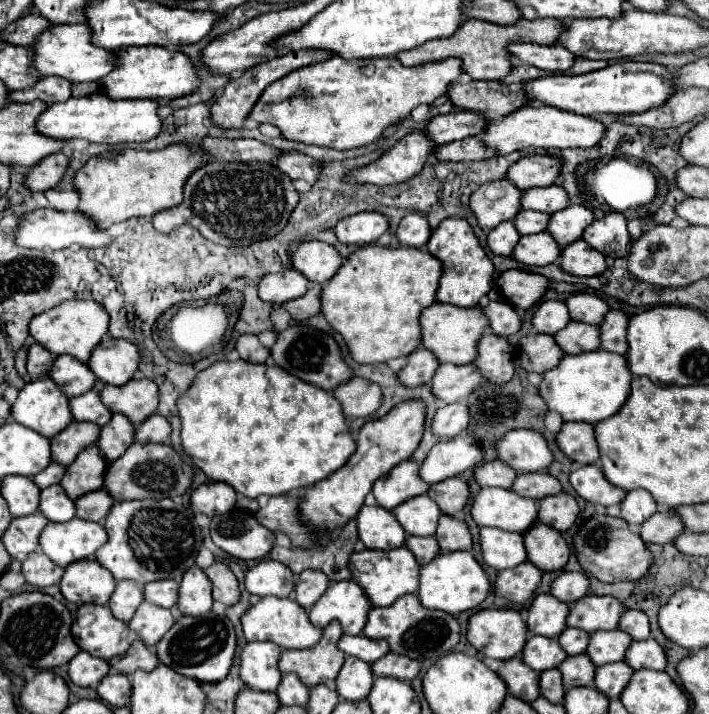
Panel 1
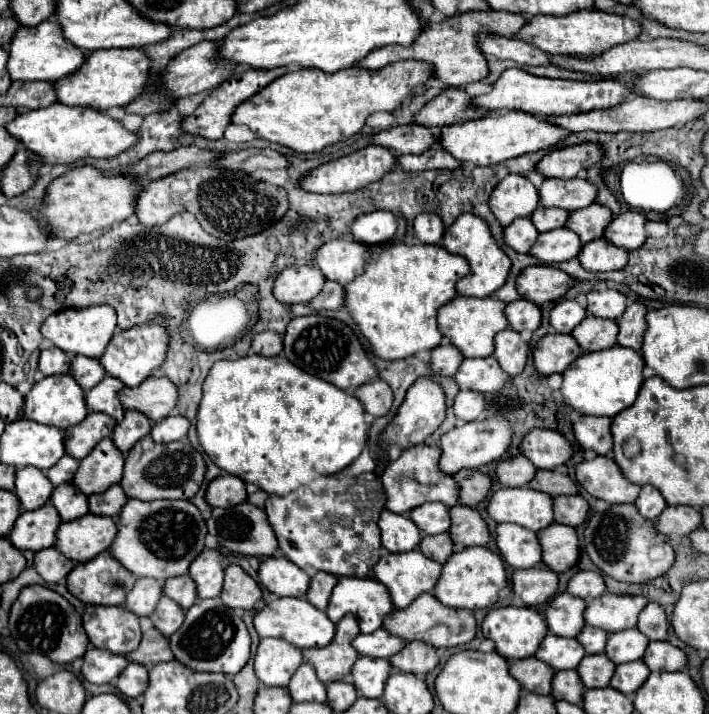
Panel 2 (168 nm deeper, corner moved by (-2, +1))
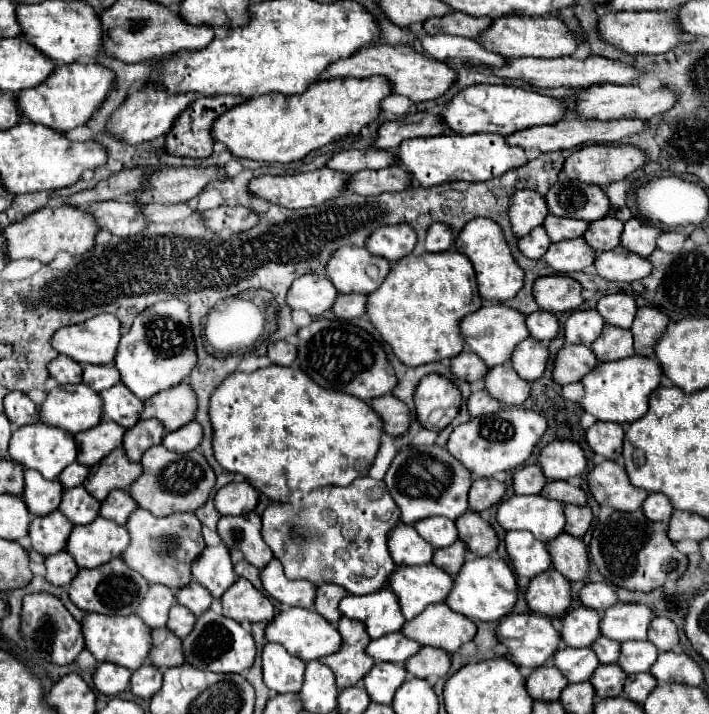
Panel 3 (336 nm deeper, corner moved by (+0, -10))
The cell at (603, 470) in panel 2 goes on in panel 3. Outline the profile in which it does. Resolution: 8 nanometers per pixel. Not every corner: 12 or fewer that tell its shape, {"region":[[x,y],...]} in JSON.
{"region":[[603,461],[589,473],[599,505],[635,511],[647,491],[633,487],[625,467]]}

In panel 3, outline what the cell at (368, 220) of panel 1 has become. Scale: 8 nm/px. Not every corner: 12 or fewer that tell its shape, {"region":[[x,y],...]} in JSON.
{"region":[[387,225],[367,239],[367,251],[391,263],[417,245],[411,225]]}

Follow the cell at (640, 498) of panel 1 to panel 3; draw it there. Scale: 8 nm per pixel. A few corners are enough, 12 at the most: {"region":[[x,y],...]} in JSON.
{"region":[[649,493],[643,503],[647,519],[669,521],[673,509],[667,495]]}

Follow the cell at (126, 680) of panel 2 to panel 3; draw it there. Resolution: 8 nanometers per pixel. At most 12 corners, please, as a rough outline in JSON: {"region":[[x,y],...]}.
{"region":[[145,663],[131,677],[137,697],[153,697],[163,685],[163,671]]}

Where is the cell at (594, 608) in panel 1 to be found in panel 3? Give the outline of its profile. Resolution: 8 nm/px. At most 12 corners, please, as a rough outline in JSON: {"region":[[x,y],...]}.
{"region":[[617,603],[601,631],[619,643],[647,639],[653,613],[643,603]]}

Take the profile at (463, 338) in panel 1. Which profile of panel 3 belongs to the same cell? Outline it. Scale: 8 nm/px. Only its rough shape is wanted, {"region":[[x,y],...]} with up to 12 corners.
{"region":[[503,303],[467,315],[461,333],[489,367],[529,337],[525,315]]}

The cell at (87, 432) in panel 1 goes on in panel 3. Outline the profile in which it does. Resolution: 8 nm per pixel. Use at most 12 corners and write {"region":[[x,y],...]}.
{"region":[[113,421],[75,435],[79,463],[93,467],[121,447],[125,427]]}

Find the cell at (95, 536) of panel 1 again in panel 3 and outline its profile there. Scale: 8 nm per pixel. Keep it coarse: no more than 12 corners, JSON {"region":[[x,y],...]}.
{"region":[[105,517],[73,527],[67,551],[91,569],[121,557],[127,527]]}

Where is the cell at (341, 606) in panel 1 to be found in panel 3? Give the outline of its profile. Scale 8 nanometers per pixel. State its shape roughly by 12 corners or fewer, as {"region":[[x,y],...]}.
{"region":[[391,589],[347,595],[339,609],[363,621],[371,639],[395,633],[405,617]]}

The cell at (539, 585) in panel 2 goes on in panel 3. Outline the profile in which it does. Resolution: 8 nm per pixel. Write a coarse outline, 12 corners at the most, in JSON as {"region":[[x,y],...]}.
{"region":[[557,569],[531,579],[525,601],[531,611],[563,617],[571,583]]}

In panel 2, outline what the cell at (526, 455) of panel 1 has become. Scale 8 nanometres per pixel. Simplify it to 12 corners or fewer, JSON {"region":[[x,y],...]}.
{"region":[[533,428],[519,450],[541,470],[573,454],[565,436]]}

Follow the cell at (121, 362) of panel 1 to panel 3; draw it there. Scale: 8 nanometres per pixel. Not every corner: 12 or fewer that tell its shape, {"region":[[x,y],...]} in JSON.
{"region":[[159,301],[121,337],[115,367],[147,401],[197,365],[189,305]]}

